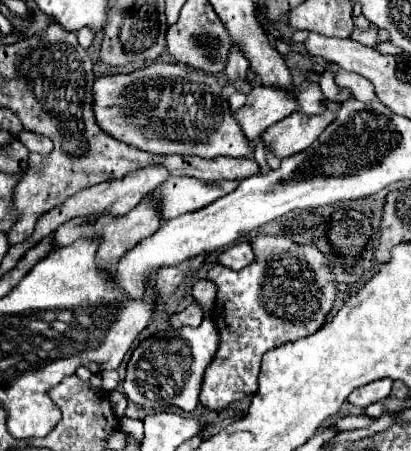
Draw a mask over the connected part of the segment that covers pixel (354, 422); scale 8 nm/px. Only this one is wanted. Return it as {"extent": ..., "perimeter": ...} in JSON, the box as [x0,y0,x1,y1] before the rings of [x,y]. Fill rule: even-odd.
{"extent":[333,415,373,432],"perimeter":[[[349,415],[338,419],[333,425],[333,428],[342,432],[346,430],[365,428],[365,426],[367,426],[367,424],[371,424],[371,422],[373,422],[373,420],[371,420],[371,418],[367,418],[365,415]]]}

